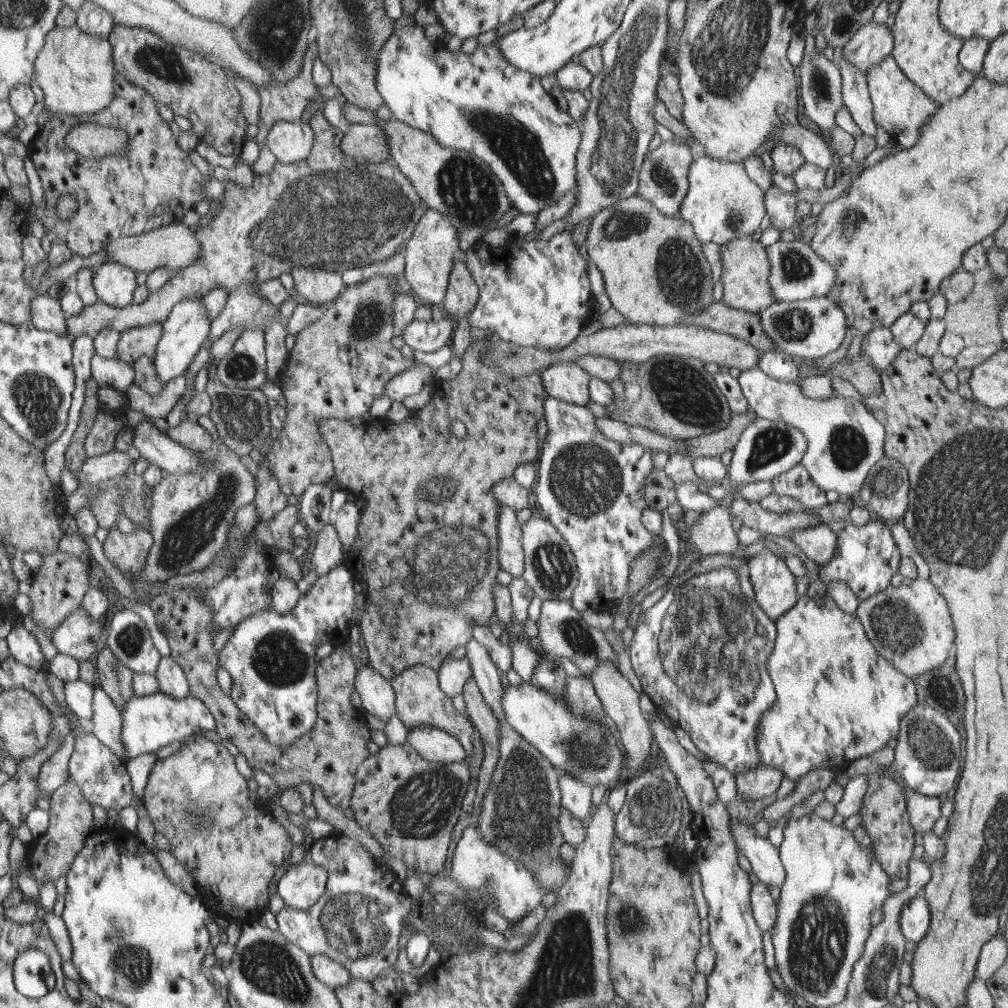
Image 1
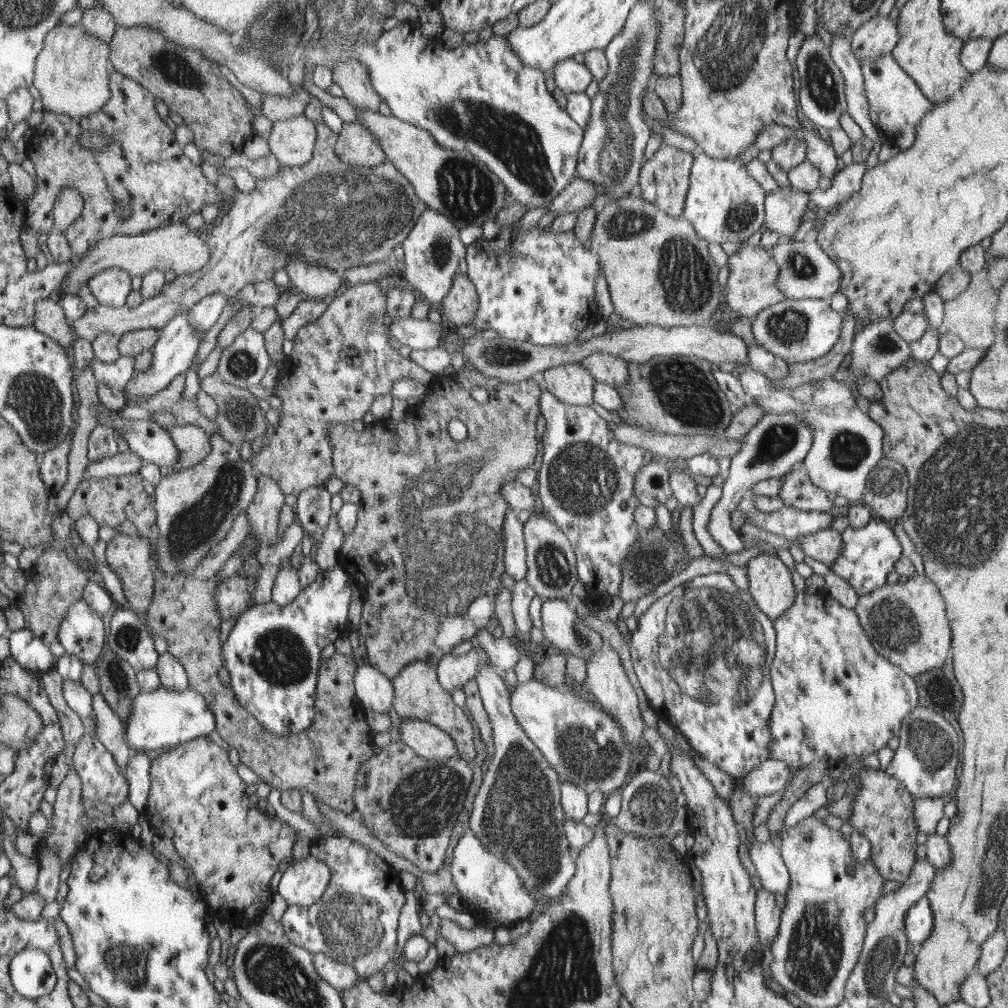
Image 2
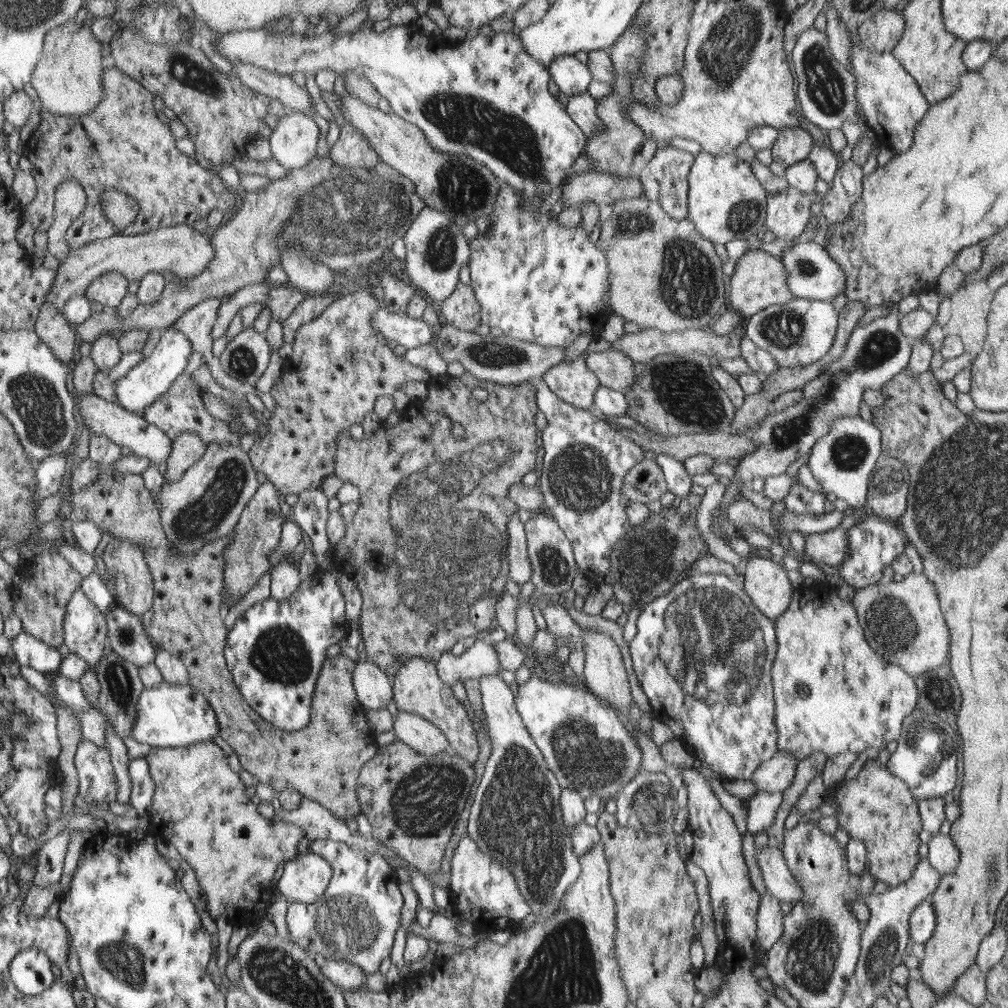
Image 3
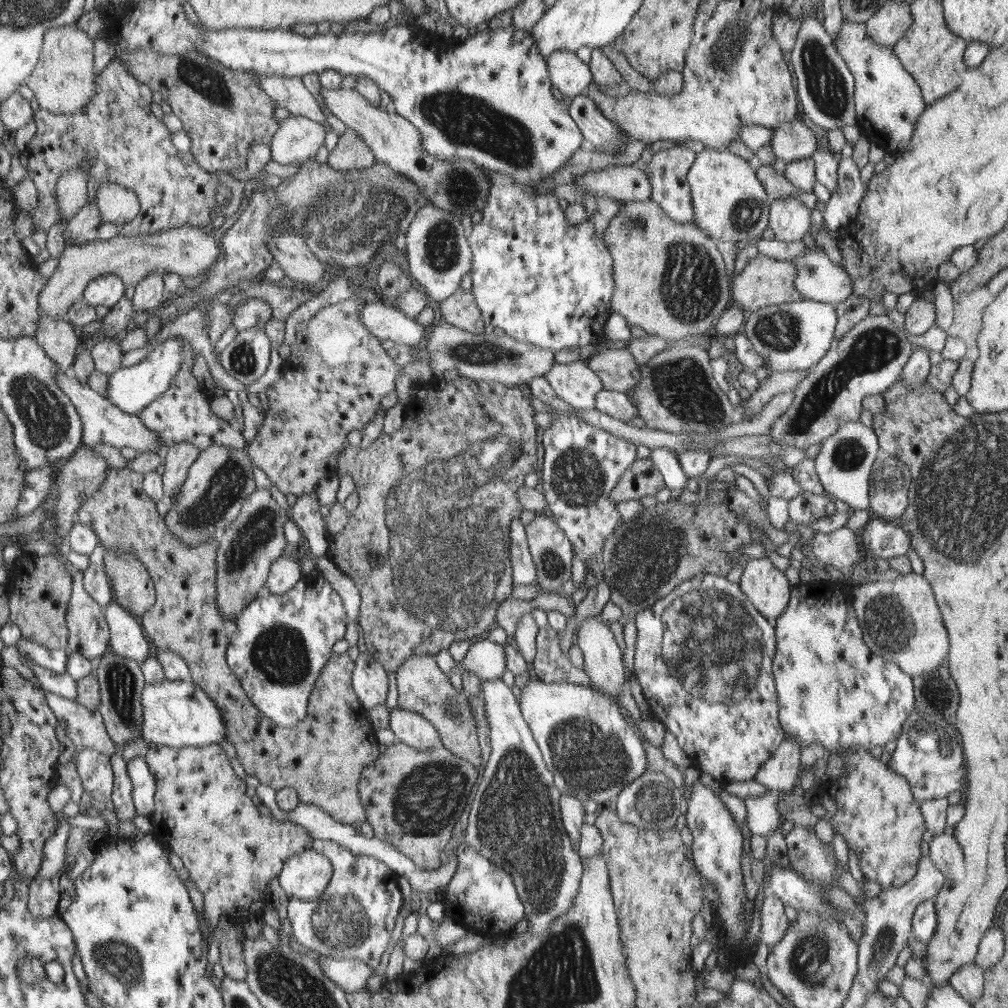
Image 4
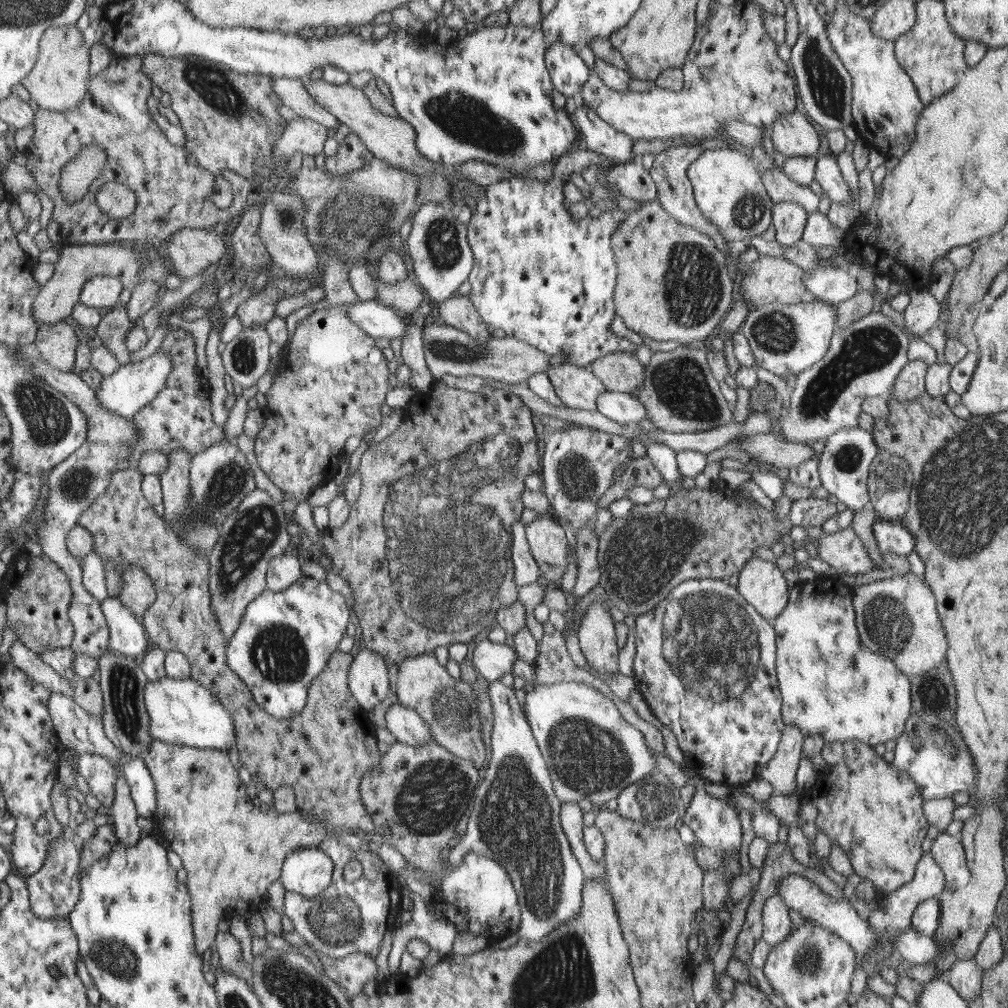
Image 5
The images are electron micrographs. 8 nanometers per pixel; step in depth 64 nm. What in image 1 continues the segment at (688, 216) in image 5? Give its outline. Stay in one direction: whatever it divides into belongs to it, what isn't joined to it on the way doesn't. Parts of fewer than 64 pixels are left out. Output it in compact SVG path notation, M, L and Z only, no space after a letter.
M678 139L662 142L658 148L645 156L636 194L643 200L650 201L662 213L670 217L677 216L689 191L689 169L692 167L693 159L690 148Z

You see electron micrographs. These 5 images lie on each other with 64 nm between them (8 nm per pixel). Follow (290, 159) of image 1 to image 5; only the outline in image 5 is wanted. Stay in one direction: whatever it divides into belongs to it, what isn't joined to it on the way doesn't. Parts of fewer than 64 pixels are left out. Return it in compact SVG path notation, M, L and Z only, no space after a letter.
M302 117L290 120L286 138L282 136L272 148L272 160L280 159L284 154L289 156L296 151L300 151L304 157L315 157L323 151L330 134L326 125L318 121Z

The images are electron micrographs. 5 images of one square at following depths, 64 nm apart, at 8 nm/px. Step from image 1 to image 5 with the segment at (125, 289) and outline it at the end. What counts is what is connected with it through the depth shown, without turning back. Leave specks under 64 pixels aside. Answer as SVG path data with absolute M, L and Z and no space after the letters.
M94 275L83 284L78 302L97 309L113 307L121 292L122 283L118 277Z

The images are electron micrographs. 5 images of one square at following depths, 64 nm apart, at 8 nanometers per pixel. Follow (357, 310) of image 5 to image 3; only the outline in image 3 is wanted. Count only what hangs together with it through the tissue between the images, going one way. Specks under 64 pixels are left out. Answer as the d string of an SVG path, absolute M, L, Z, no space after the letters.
M383 305L374 311L372 325L376 332L384 334L388 340L394 340L407 349L433 343L436 336L436 327L422 318L411 318L404 311L388 311Z

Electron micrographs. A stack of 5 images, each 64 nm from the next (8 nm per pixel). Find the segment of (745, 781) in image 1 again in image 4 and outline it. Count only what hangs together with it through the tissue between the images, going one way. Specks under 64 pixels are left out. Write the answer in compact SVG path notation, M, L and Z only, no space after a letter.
M785 737L772 758L762 764L756 777L770 792L786 793L796 784L800 773L800 760L800 741L794 737Z

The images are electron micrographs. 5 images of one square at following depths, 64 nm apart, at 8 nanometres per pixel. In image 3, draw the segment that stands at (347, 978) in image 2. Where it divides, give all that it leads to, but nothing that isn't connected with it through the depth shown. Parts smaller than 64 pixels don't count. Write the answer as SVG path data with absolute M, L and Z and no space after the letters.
M320 954L312 956L317 961L322 973L344 992L356 991L362 984L365 984L366 974L360 966L350 963L348 960L330 959Z

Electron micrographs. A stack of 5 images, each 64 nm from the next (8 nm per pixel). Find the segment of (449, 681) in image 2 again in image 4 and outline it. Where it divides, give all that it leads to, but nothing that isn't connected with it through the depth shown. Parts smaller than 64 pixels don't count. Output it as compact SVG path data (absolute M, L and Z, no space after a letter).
M483 639L474 643L462 662L453 660L449 649L442 649L435 657L436 663L442 672L449 676L452 667L456 666L461 673L470 672L479 680L501 679L507 670L506 651L501 644Z

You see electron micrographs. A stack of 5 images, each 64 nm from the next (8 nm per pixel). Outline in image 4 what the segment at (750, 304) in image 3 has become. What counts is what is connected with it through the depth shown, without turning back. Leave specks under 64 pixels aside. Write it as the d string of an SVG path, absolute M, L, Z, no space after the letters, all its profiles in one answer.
M758 253L755 258L746 263L745 268L734 278L734 304L738 303L742 306L747 314L768 305L793 303L799 306L807 300L802 298L802 295L796 289L796 285L794 285L796 272L798 272L798 269L791 261L777 260Z

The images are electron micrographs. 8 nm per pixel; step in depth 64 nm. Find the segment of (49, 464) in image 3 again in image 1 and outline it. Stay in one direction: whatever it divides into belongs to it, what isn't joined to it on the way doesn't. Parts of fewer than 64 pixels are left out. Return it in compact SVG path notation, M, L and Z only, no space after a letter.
M82 335L75 337L72 343L73 368L75 372L75 390L69 409L68 424L60 438L48 446L45 450L45 470L52 482L60 483L62 472L66 467L66 452L78 429L81 418L82 406L84 406L85 382L91 374L91 360L95 354L94 338Z

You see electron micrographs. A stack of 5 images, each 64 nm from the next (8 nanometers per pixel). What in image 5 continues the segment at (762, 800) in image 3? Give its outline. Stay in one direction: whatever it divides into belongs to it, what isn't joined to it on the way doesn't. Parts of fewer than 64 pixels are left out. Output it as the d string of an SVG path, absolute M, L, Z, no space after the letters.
M742 792L736 794L736 797L741 806L748 808L752 812L752 826L755 836L764 838L769 846L776 844L781 821L768 810L768 806L766 806L768 799L758 802L756 798L750 797Z

